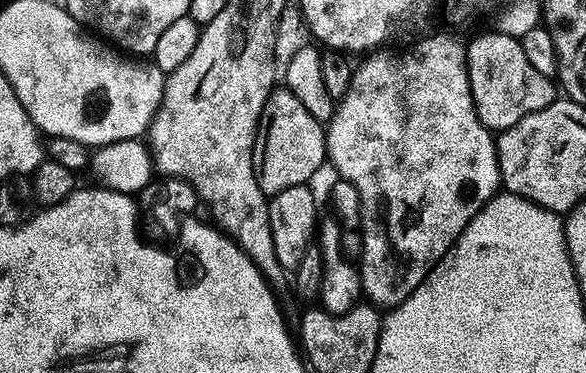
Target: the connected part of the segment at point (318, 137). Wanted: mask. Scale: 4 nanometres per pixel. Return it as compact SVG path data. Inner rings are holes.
M283 84L274 85L272 92L267 96L263 104L263 112L260 120L257 121L257 133L253 136L253 171L255 180L259 188L267 196L272 196L283 192L283 188L295 188L304 186L310 181L309 177L320 168L326 165L327 151L325 148L326 127L307 108L303 108L303 103Z

